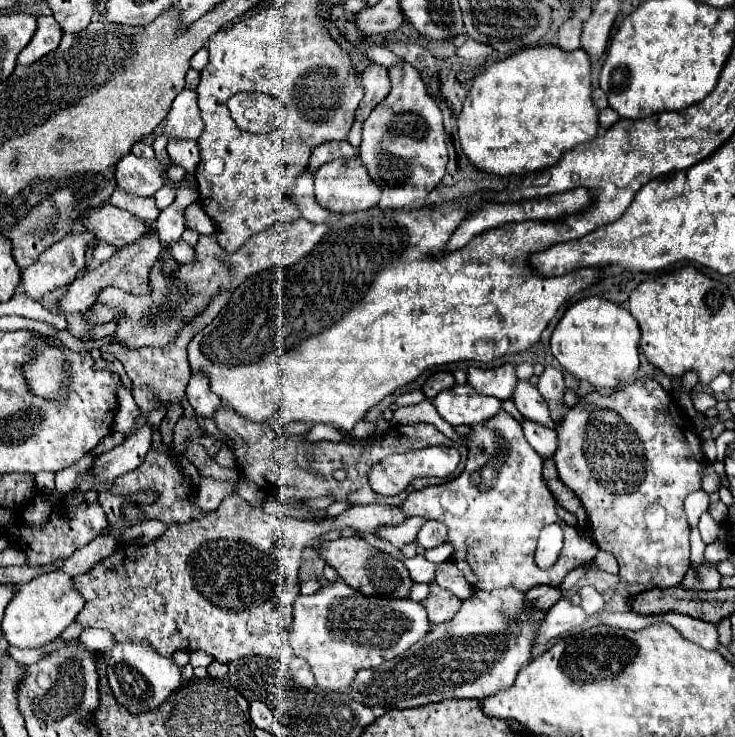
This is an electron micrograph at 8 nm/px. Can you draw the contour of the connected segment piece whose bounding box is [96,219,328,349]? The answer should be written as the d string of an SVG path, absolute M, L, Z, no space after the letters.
M296 219L292 223L276 223L262 233L252 235L236 253L224 253L220 243L216 241L216 233L200 235L196 243L196 261L180 263L172 275L166 275L162 265L164 261L156 261L152 267L152 293L144 297L132 297L132 293L124 293L122 289L104 289L96 301L100 305L112 305L112 309L124 309L128 317L116 317L116 331L110 335L112 341L124 349L140 349L140 347L164 347L178 337L178 331L190 317L206 311L214 295L220 291L234 291L244 279L256 275L264 269L280 267L280 265L296 265L300 257L306 257L328 233L326 223L310 223L306 219Z

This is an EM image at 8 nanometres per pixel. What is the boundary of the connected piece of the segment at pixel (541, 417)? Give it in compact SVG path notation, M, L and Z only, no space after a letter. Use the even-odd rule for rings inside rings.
M518 381L512 401L518 407L518 411L524 415L524 419L544 425L548 429L554 429L548 403L544 403L544 397L540 397L538 389L532 387L528 381Z

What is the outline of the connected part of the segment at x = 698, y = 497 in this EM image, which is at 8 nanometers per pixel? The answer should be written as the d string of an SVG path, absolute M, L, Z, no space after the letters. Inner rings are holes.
M694 491L686 497L684 501L684 509L686 509L686 515L688 515L688 523L694 527L698 525L698 519L700 515L708 509L708 493L706 491Z

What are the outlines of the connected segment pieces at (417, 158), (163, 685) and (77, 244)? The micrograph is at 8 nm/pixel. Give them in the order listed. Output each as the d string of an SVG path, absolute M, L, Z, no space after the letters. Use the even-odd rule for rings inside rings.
M410 63L390 67L392 91L364 121L358 157L382 191L380 209L412 209L424 205L428 193L442 181L448 163L442 111L428 93L420 73Z
M116 643L108 653L108 683L118 705L124 705L130 713L148 713L158 709L170 693L180 685L178 665L152 651L146 643Z
M84 231L80 235L68 235L66 239L58 241L52 247L48 247L38 257L38 261L34 265L30 265L28 269L22 269L22 273L20 273L22 279L20 279L20 285L18 285L16 291L24 293L24 295L28 295L30 299L36 301L36 299L44 297L48 291L54 291L58 287L64 287L64 285L72 283L72 279L76 277L76 273L84 267L84 253L90 247L90 243L94 243L94 235L88 233L88 231Z

